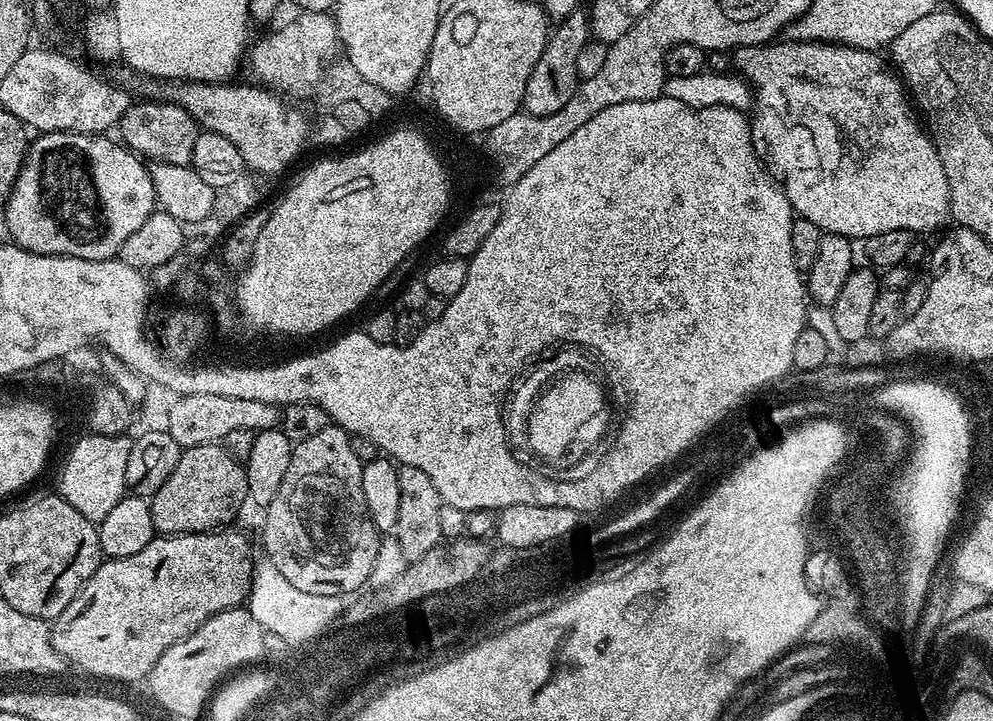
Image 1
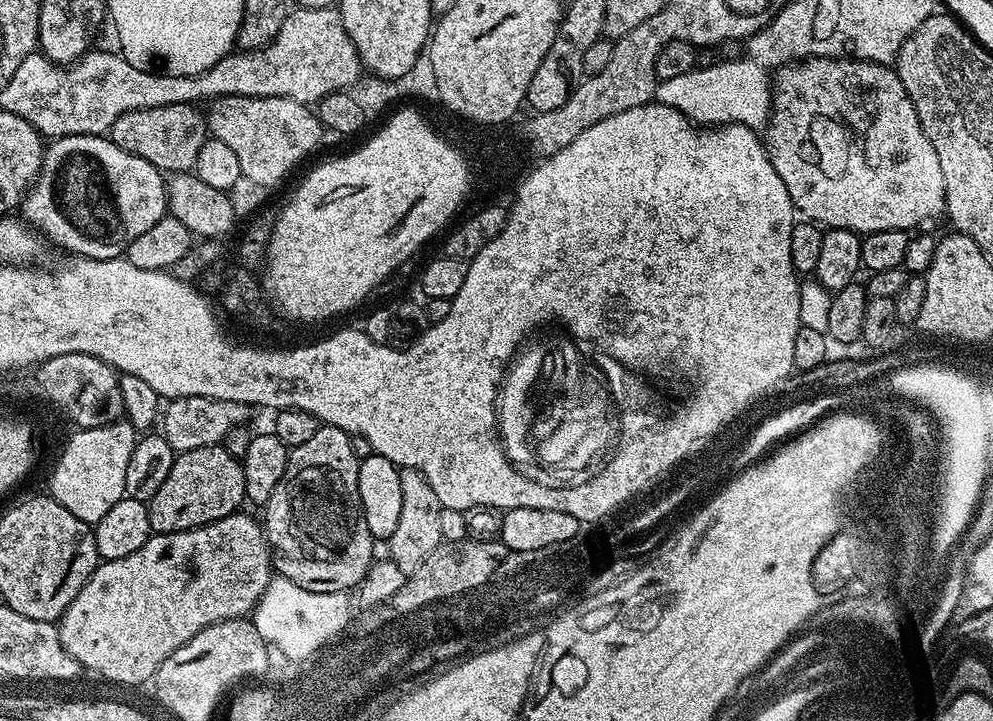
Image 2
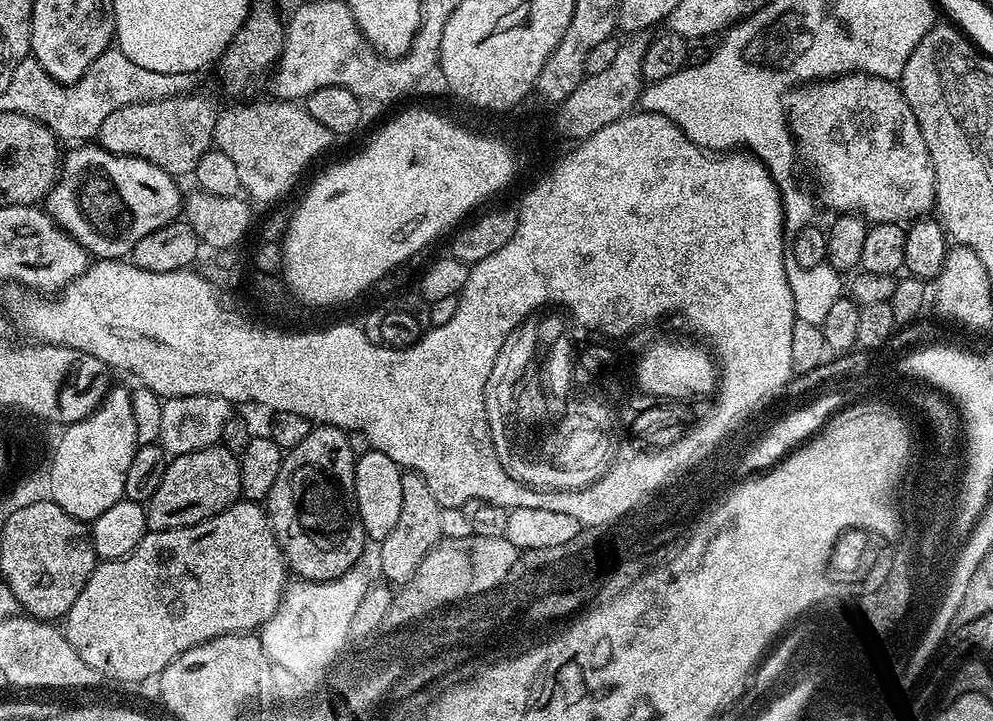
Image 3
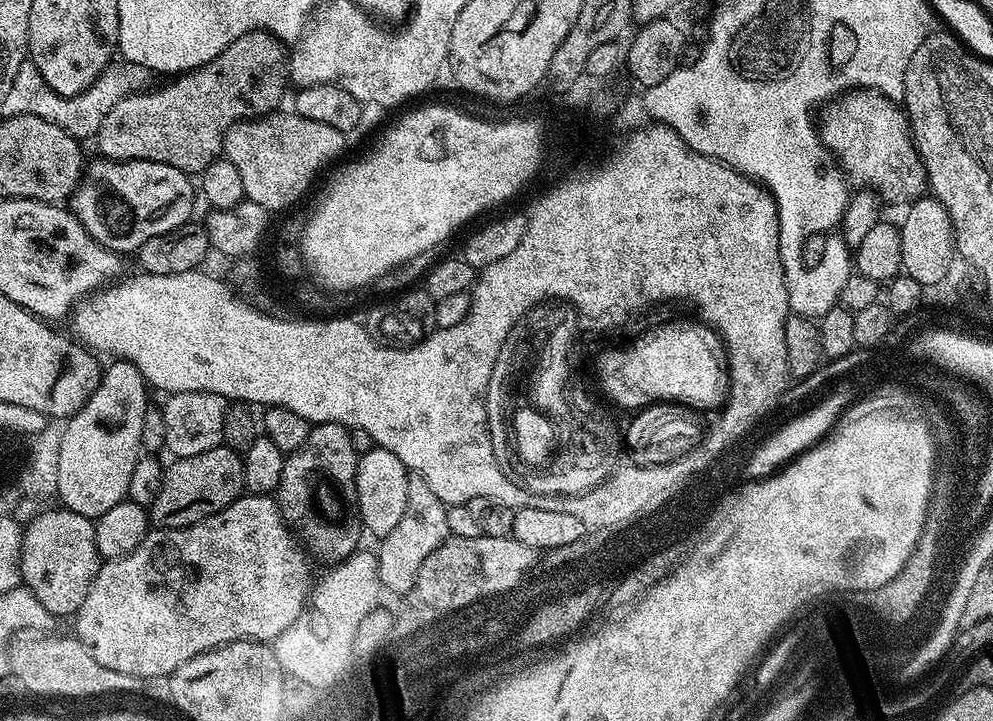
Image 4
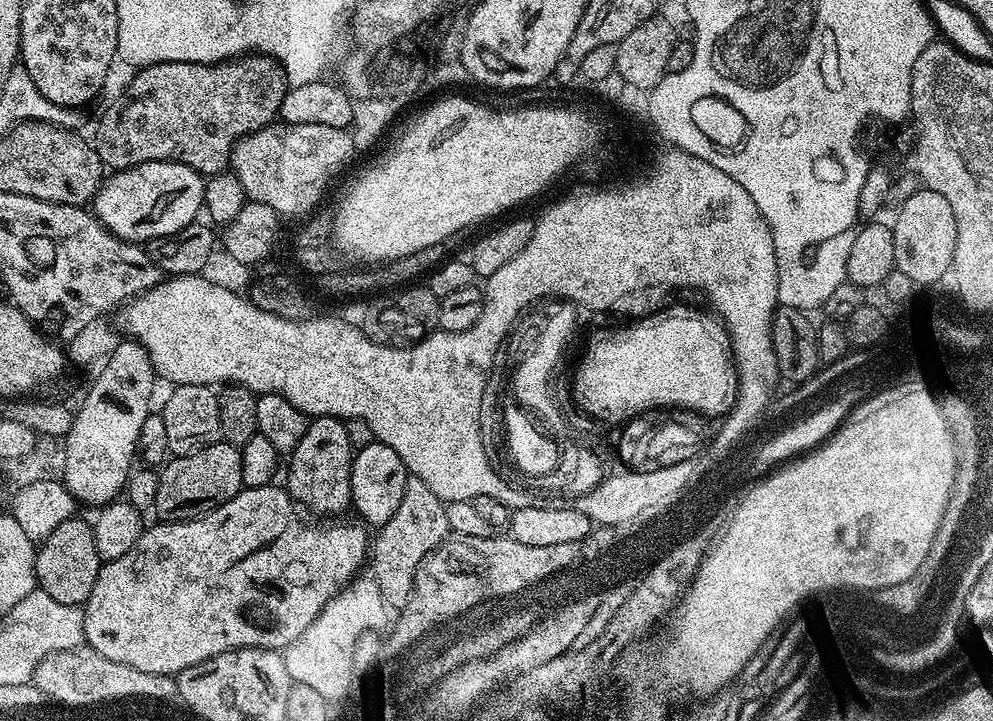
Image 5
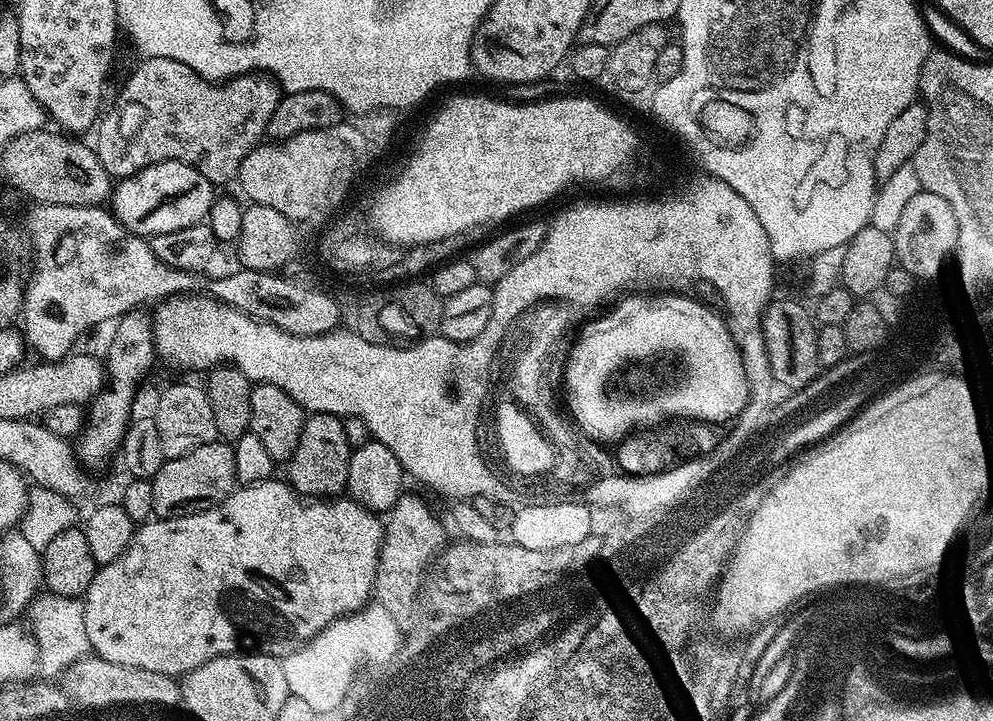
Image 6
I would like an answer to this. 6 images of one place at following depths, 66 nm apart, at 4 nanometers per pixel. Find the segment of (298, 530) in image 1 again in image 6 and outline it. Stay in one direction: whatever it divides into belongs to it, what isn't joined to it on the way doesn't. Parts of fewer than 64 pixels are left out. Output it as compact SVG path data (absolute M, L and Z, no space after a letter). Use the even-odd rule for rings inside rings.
M313 412L302 426L302 438L298 438L298 450L287 461L287 483L305 498L336 498L347 489L350 474L352 446L343 430L343 419L334 414Z

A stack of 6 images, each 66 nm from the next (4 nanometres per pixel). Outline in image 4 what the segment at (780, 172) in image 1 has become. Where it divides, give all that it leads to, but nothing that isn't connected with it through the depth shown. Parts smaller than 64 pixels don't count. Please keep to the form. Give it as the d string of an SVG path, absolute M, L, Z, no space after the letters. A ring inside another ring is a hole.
M871 88L845 92L819 113L818 131L820 139L849 181L857 180L857 185L871 188L885 201L912 202L925 195L928 176L920 155L916 153L908 117L897 101Z

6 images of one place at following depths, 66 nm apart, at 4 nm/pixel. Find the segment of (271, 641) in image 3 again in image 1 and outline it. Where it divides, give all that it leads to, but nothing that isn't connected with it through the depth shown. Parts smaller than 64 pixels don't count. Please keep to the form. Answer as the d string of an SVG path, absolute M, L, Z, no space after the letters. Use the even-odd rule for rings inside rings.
M267 558L255 565L252 574L252 588L248 591L246 607L252 613L254 622L264 627L269 637L277 636L280 640L289 640L292 644L308 646L313 635L331 620L335 611L335 601L321 599L314 594L306 594L306 590L297 590Z

